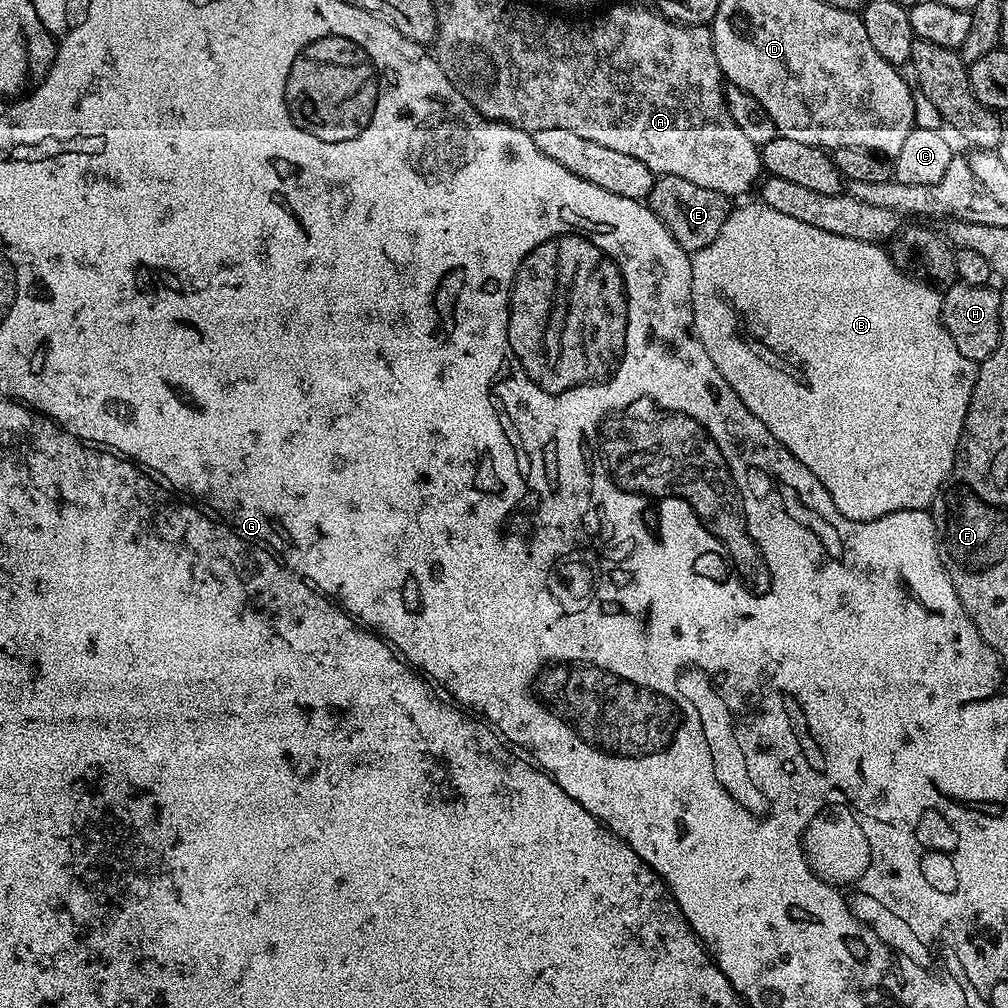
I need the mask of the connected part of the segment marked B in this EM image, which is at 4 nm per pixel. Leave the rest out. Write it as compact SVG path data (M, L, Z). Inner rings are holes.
M763 202L755 203L744 204L741 208L740 205L733 207L732 213L728 215L722 226L722 230L718 230L718 238L714 238L714 242L710 242L710 246L691 253L692 327L696 337L702 342L706 354L710 354L710 362L714 362L714 366L718 366L718 374L722 374L722 378L726 378L726 382L734 390L734 394L738 394L738 398L742 398L746 410L750 410L750 414L754 414L754 418L758 418L758 422L762 422L766 426L766 430L770 430L770 434L774 434L774 438L778 438L778 442L782 442L782 446L786 446L786 450L790 450L790 454L794 454L794 458L798 458L798 462L802 462L802 466L806 466L806 470L810 470L810 474L814 474L814 478L818 478L818 482L822 482L822 486L826 486L826 494L830 494L830 498L834 498L834 506L838 506L838 510L846 518L873 520L874 518L882 518L886 514L894 514L898 510L931 509L933 500L943 488L948 475L952 473L952 467L956 461L956 451L960 445L960 435L964 429L964 419L968 413L978 371L977 361L966 358L966 354L959 352L958 346L954 346L954 338L950 338L950 334L946 330L942 318L944 302L941 293L931 283L925 282L901 268L885 249L883 252L883 247L880 244L862 242L854 238L842 238L842 234L826 234L826 230L806 226L806 222L798 222L798 218L790 218L787 214L778 214L778 210L770 210L770 206L766 206Z

